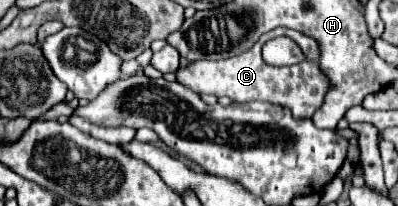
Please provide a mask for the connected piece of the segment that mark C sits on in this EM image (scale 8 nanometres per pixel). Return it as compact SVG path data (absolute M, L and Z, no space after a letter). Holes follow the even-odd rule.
M278 27L266 35L262 35L258 39L258 43L236 57L230 59L222 59L222 61L192 61L186 67L180 67L176 71L176 81L182 83L184 87L196 91L198 95L216 95L216 97L230 97L236 103L248 103L248 101L268 101L268 103L276 103L282 107L288 107L292 111L294 117L312 117L314 111L324 103L324 95L328 91L328 79L326 75L320 71L318 67L318 43L310 37L306 37L300 31L294 29L284 29ZM274 37L290 37L306 55L306 61L290 65L290 67L272 67L268 63L264 63L262 59L262 45Z

